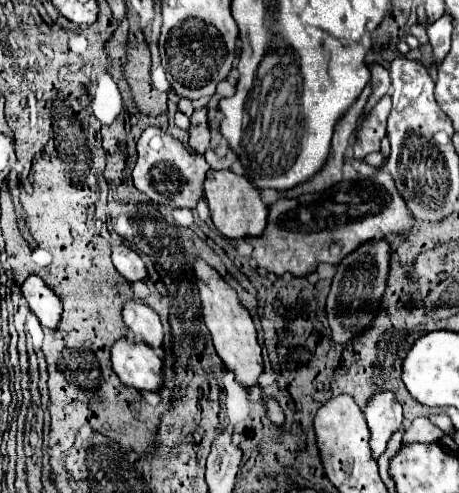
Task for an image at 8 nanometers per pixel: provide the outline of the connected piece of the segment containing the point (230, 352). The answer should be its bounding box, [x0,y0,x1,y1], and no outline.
[194,259,264,389]

